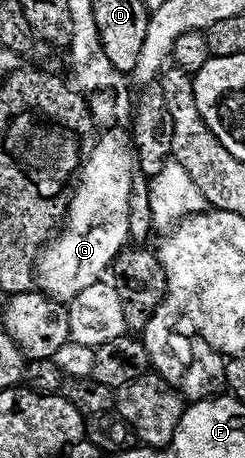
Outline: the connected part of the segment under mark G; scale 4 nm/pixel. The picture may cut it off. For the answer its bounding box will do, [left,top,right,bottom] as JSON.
[36,132,135,304]

